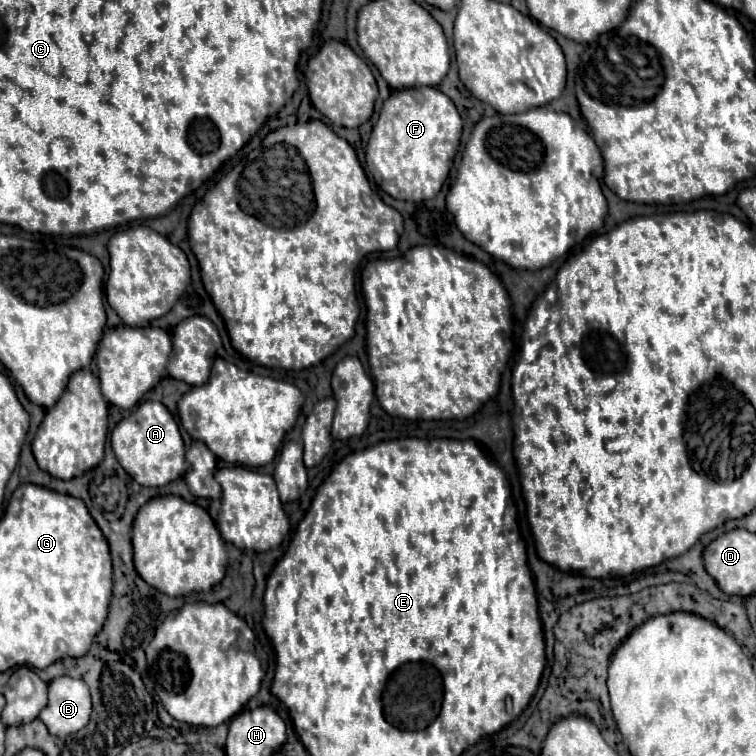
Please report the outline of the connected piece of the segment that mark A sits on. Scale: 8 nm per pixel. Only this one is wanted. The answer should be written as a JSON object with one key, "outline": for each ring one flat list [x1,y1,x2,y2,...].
{"outline":[[141,402,131,416,123,418,111,432,111,446,123,470,141,486,165,486,185,474,185,448,179,426,161,402]]}

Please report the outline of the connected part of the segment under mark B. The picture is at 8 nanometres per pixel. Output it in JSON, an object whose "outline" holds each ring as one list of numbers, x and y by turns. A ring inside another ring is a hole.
{"outline":[[59,676,48,684,48,704,39,718,51,734,67,736,81,730,91,716,91,694,83,680]]}

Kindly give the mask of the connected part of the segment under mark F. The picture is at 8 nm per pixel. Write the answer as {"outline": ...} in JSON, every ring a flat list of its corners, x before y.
{"outline":[[417,86,417,88,403,88,395,90,381,108,379,122,375,124,367,150,365,150,365,162,367,170,371,172,373,180,381,186,383,192,397,200,409,200,409,202,421,202,427,198,433,198,439,194,443,182,449,176,449,170,453,166,455,154,459,150,463,132,463,118,459,116,453,100,443,94,435,86]]}

